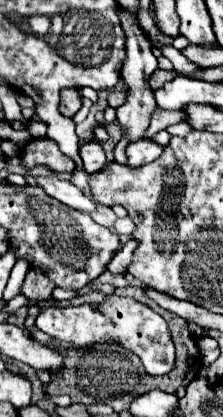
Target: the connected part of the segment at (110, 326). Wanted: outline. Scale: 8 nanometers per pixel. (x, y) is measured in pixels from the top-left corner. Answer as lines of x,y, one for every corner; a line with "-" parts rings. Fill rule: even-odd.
109,297
103,305
93,309
91,305
79,305
67,309
49,307
39,313
37,327
69,347
89,347
93,343
105,343
105,341
121,343
125,349
139,355
149,375
165,375
173,369
175,363
175,347
165,319
147,305
129,297

